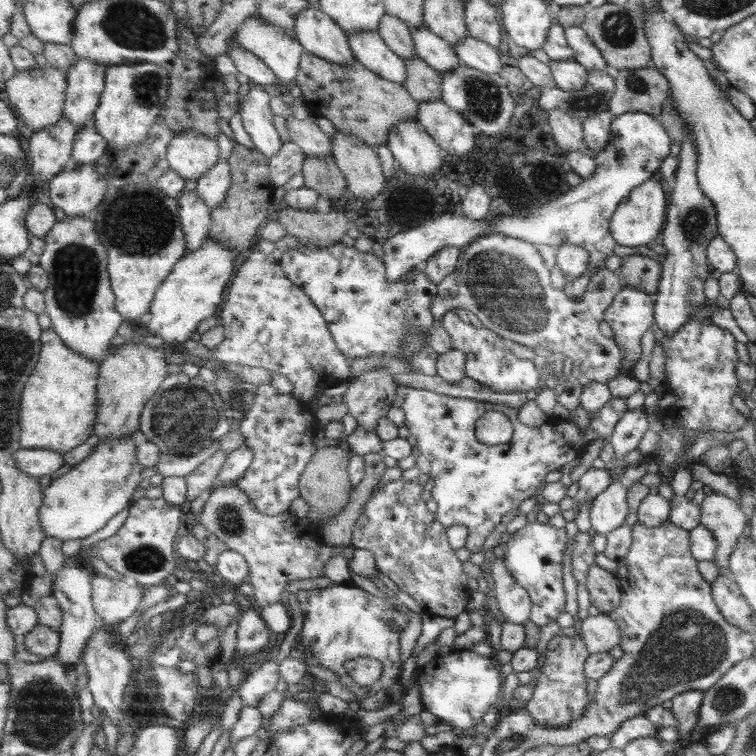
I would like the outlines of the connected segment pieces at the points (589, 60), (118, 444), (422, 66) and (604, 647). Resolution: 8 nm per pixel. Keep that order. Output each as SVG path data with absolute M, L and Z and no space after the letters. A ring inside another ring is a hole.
M579 25L566 27L566 37L571 48L575 49L576 61L588 70L611 71L601 50Z
M123 438L123 440L113 440L113 442L103 442L99 446L95 445L92 453L80 462L72 465L71 469L59 478L53 479L52 483L44 489L46 498L42 510L40 510L40 519L46 536L57 537L63 542L67 540L81 540L97 530L105 528L111 518L115 518L119 512L129 510L133 500L135 490L145 485L143 478L144 466L138 459L137 444L132 438Z
M411 57L406 61L408 77L404 87L419 103L442 98L443 77L436 68L421 57Z
M605 613L599 616L588 614L580 621L580 631L579 636L585 641L590 654L608 652L621 640L619 629Z

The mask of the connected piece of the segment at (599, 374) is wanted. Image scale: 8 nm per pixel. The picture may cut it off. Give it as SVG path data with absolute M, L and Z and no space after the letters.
M503 234L483 235L483 238L480 237L462 250L455 270L459 293L453 300L443 300L437 296L431 305L431 314L433 314L433 321L439 323L447 311L467 310L475 314L483 326L496 332L507 342L517 342L531 349L537 346L547 346L551 350L553 344L555 348L559 346L559 352L567 352L569 358L577 362L577 388L565 388L559 394L561 405L572 413L577 406L582 404L580 398L588 384L591 382L607 383L608 380L620 374L620 362L624 354L611 337L607 338L601 334L599 324L603 322L609 304L619 293L623 283L619 275L613 271L598 270L591 277L583 300L575 300L575 298L569 298L563 290L557 290L553 286L549 269L546 260L533 243Z

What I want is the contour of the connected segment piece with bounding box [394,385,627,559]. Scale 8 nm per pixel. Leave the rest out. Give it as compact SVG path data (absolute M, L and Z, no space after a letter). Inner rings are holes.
M398 385L394 404L404 410L406 427L418 441L420 452L430 461L430 476L434 479L431 490L432 497L438 504L436 516L448 527L458 524L469 528L469 538L466 548L473 558L481 558L487 553L483 551L485 540L491 536L491 530L501 523L503 516L515 508L519 508L527 498L534 498L533 493L541 491L541 482L547 474L557 472L573 462L578 455L583 454L586 447L598 438L609 439L617 419L627 410L625 401L619 397L609 396L607 404L598 413L591 414L588 427L581 431L571 419L550 419L541 426L527 426L519 420L519 409L505 403L490 403L471 398L453 398L446 394L437 394L432 390L411 388ZM489 411L499 411L506 414L514 424L514 436L506 444L490 446L481 443L476 438L476 424L483 414Z

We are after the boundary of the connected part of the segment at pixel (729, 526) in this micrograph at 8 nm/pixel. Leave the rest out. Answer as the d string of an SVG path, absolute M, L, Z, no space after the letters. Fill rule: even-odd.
M709 490L700 504L699 522L717 541L715 566L728 568L728 558L737 537L745 528L747 517L733 499L717 491Z

